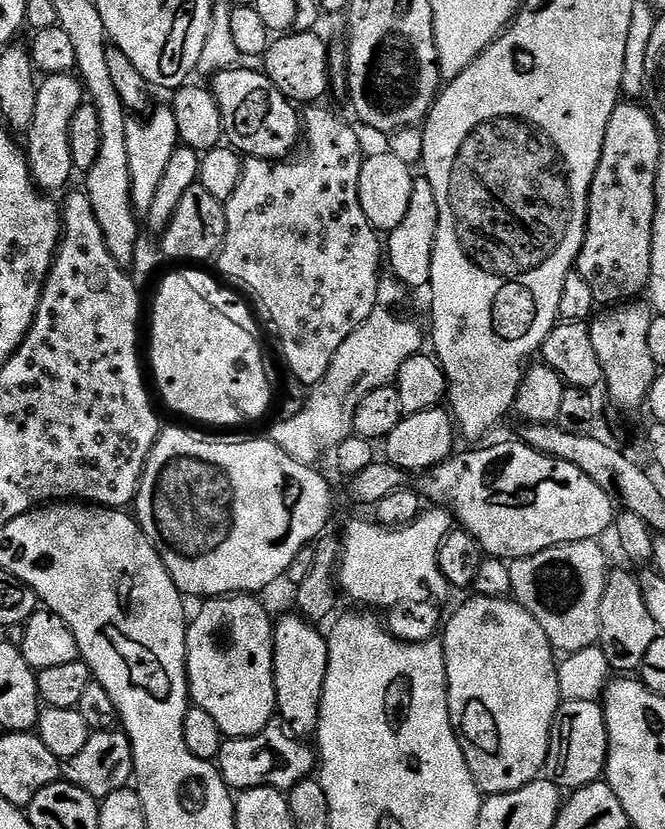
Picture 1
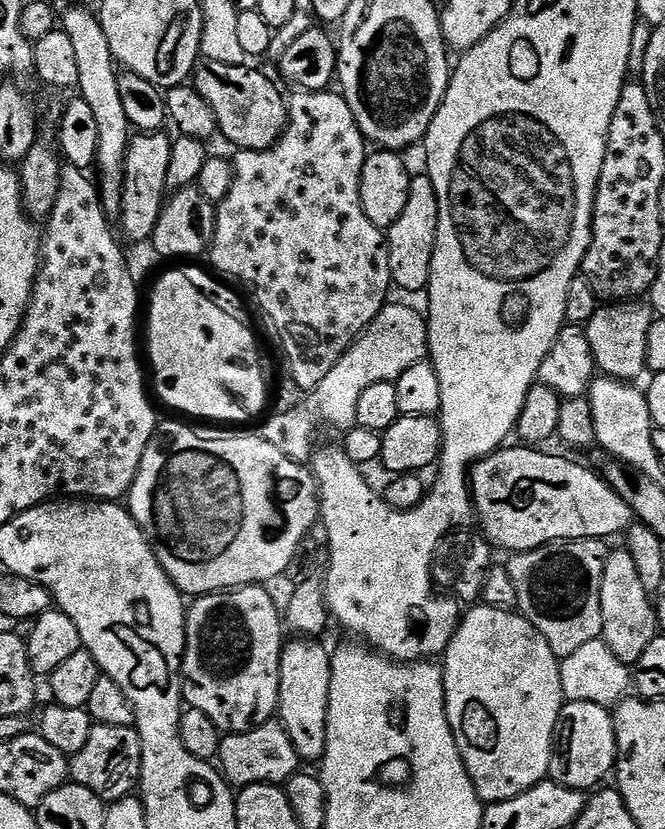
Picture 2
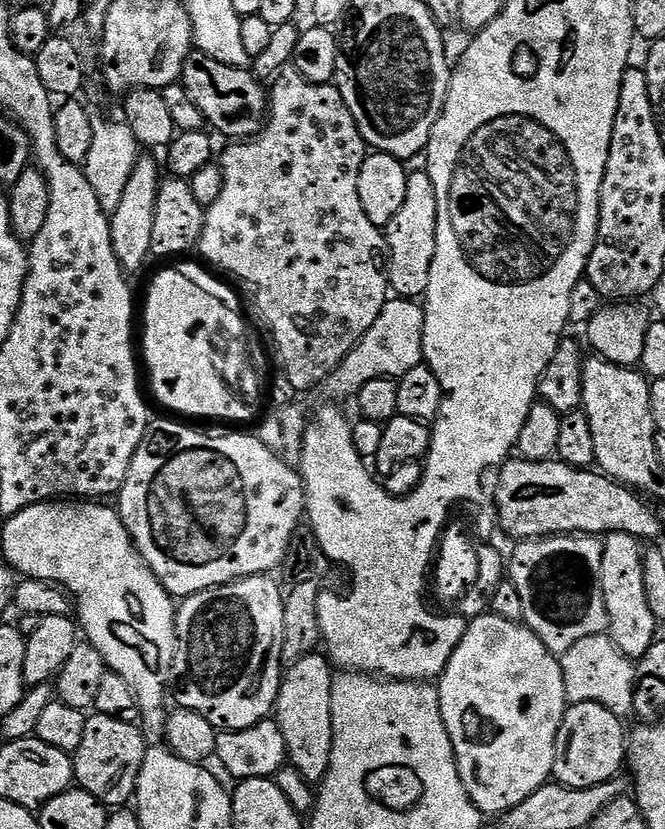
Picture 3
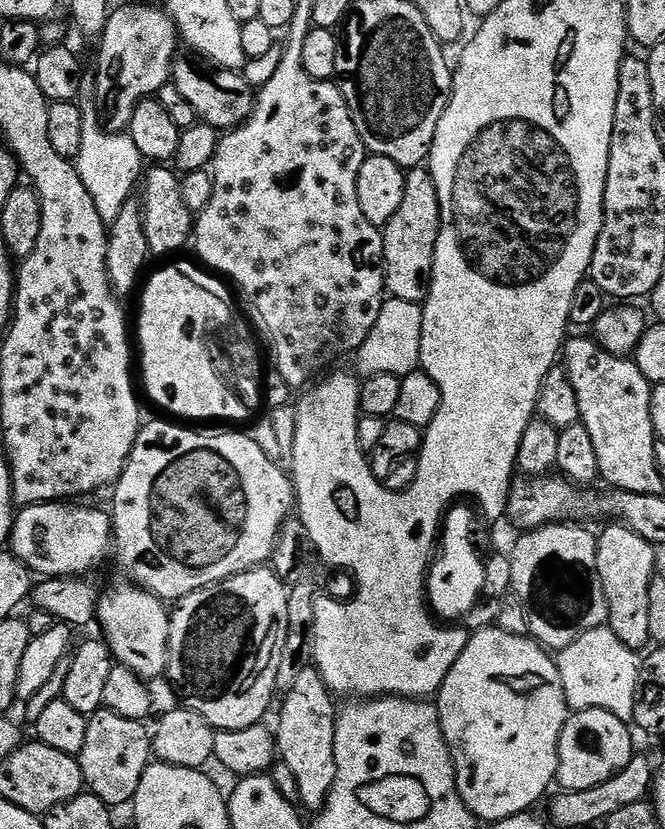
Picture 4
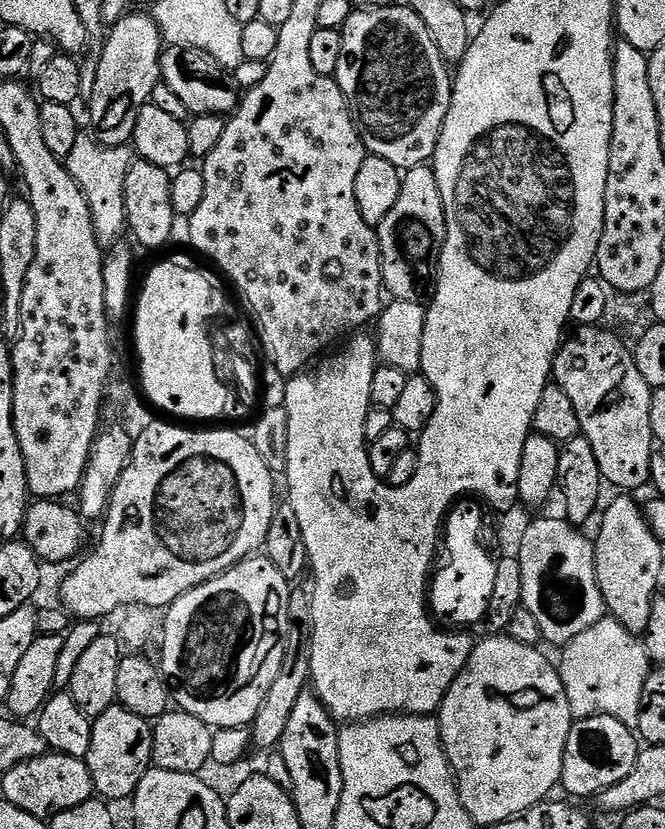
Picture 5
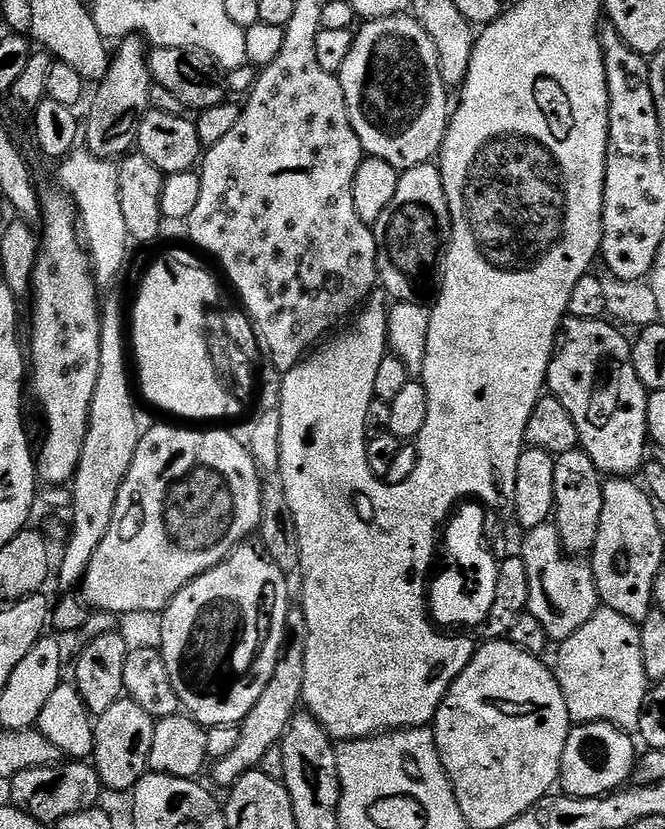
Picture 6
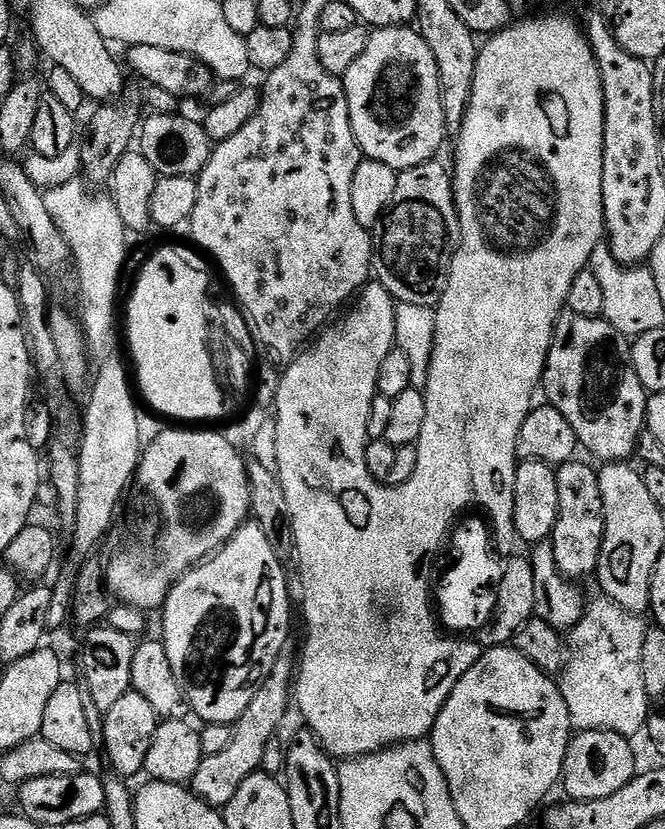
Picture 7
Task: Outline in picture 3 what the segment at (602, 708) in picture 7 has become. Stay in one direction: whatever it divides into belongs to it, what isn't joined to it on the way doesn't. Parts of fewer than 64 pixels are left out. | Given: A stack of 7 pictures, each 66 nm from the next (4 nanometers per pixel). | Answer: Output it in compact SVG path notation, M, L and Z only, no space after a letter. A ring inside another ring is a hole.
M607 634L582 638L582 642L574 642L570 650L559 657L562 666L562 678L566 686L566 698L569 704L594 702L598 706L606 706L614 715L628 718L633 715L634 690L636 689L636 670L633 661L614 646Z

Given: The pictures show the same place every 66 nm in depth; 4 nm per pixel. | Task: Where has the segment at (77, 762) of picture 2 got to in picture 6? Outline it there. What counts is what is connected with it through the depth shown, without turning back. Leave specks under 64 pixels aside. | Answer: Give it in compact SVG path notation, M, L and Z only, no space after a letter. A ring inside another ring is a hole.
M122 698L94 720L94 750L90 757L101 785L112 792L131 793L136 783L148 775L150 746L154 742L156 720L138 702Z

